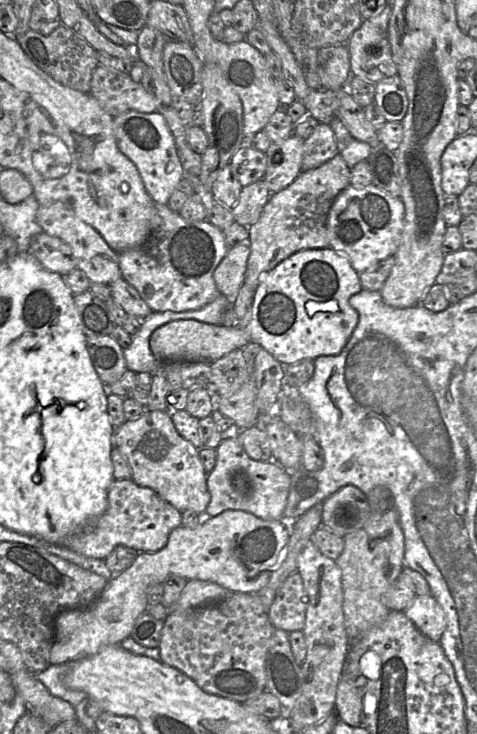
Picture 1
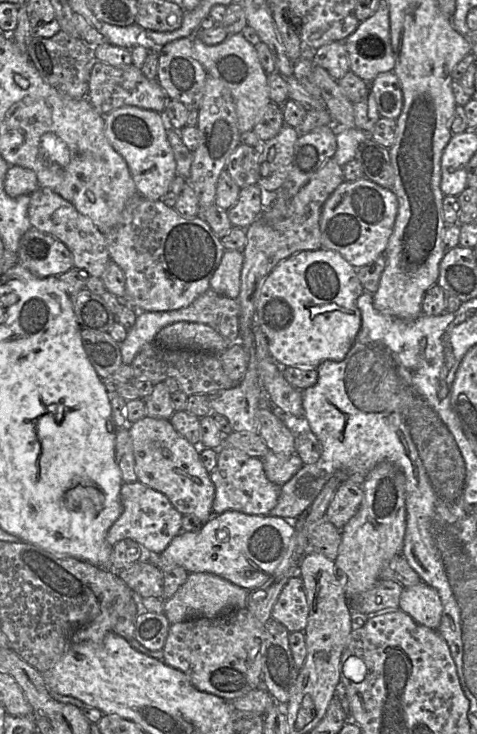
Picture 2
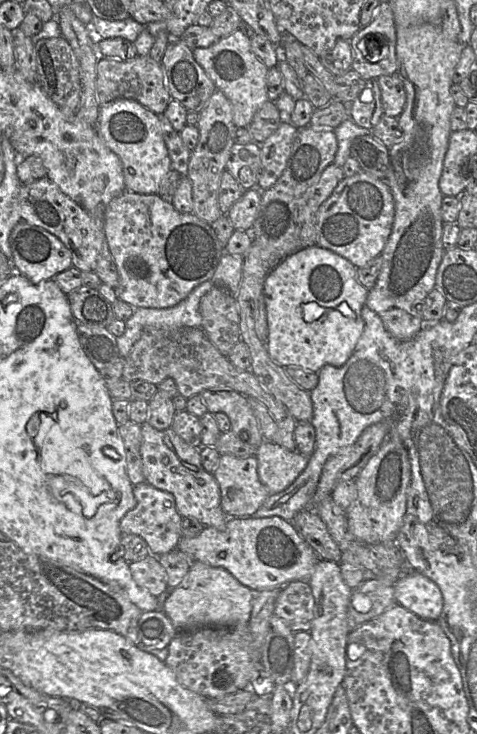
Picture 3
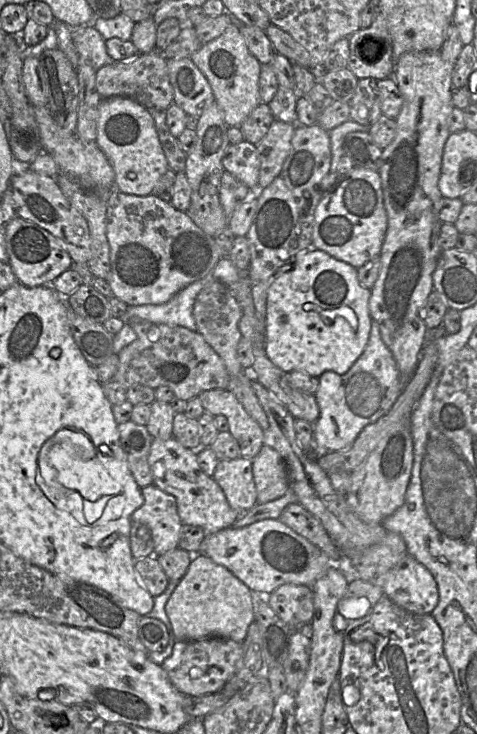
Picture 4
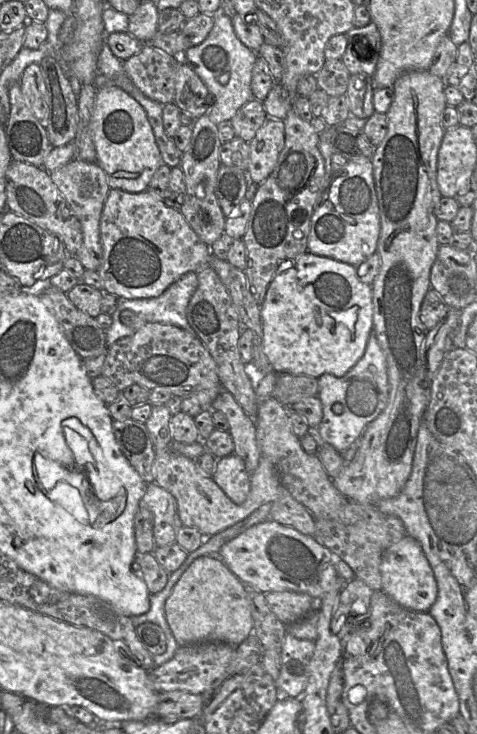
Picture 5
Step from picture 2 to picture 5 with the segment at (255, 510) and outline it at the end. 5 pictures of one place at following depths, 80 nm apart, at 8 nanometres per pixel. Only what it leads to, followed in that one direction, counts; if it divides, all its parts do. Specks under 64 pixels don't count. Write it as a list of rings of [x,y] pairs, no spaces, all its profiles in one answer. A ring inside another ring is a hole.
[[[232,454],[216,461],[213,481],[235,504],[242,504],[250,492],[250,476],[244,461]]]

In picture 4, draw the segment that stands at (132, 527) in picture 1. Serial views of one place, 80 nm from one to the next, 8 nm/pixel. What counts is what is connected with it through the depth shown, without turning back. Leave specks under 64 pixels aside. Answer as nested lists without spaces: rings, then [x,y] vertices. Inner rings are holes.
[[[154,484],[141,488],[143,504],[131,515],[132,522],[146,525],[154,544],[154,555],[162,555],[179,545],[182,521],[177,512],[176,498]]]

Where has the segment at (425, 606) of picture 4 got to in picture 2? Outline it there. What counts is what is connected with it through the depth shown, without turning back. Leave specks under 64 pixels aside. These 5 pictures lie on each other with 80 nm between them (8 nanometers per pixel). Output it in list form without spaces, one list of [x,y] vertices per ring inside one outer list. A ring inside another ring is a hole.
[[[427,583],[404,587],[399,608],[409,614],[417,623],[431,629],[438,629],[442,616],[442,603],[438,592]]]

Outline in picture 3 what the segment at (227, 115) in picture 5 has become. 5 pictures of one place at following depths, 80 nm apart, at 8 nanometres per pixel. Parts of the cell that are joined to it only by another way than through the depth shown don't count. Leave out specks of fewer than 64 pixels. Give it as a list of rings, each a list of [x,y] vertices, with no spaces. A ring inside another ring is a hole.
[[[240,29],[231,35],[219,38],[206,48],[193,49],[193,57],[204,69],[218,90],[230,101],[236,128],[247,128],[256,112],[267,102],[268,68],[252,50],[250,39]]]

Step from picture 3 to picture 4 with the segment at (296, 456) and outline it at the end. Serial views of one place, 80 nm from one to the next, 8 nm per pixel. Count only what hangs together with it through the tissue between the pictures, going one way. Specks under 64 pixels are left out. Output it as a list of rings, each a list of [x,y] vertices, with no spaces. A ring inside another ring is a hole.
[[[263,445],[252,460],[252,473],[257,493],[256,504],[276,500],[291,490],[283,458],[267,445]]]

